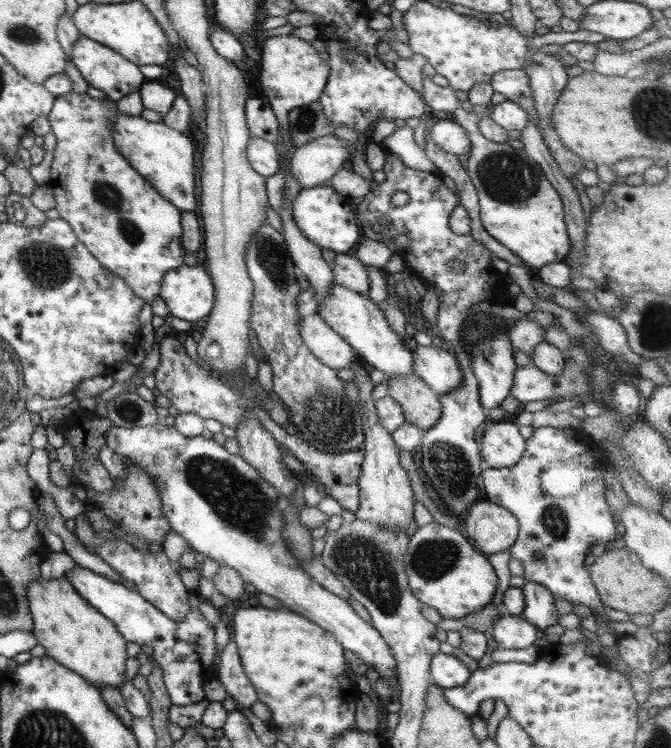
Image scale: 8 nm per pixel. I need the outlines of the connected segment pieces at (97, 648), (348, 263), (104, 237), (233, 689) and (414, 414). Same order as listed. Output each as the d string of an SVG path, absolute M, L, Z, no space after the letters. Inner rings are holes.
M40 579L29 584L27 599L33 616L33 633L37 644L44 646L47 655L62 666L73 670L95 686L119 688L126 681L126 642L118 629L103 614L100 614L76 589L62 579Z
M337 254L332 268L334 281L361 295L368 294L371 282L367 266L354 255Z
M68 92L56 97L47 116L57 143L47 185L53 190L55 208L68 222L77 239L98 259L105 269L117 274L136 296L151 303L159 297L164 274L184 264L187 250L182 246L182 213L132 168L113 141L111 122L117 115L117 104L95 100L86 94Z
M230 639L220 658L220 671L217 679L223 684L226 692L238 700L242 707L251 708L258 700L257 692L250 684L250 680L246 678L237 644Z
M418 375L387 377L388 395L401 407L406 423L422 431L432 429L441 417L440 395Z

